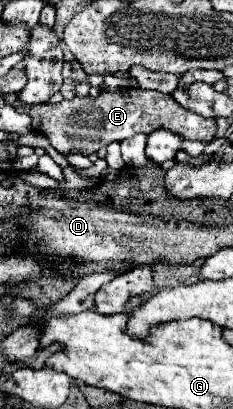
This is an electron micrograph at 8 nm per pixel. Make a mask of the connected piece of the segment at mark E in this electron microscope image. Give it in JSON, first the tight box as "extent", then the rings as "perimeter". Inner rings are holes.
{"extent":[20,88,216,156],"perimeter":[[[126,88],[118,92],[102,90],[98,98],[86,96],[86,98],[62,100],[60,104],[20,106],[20,110],[30,114],[32,128],[38,134],[46,134],[52,146],[56,146],[56,150],[62,154],[70,154],[72,148],[76,148],[78,154],[90,156],[100,146],[108,146],[110,142],[120,142],[134,134],[150,134],[158,128],[168,128],[170,132],[176,132],[186,140],[212,142],[216,138],[216,120],[184,110],[180,104],[172,100],[170,94],[162,94],[156,90],[138,90],[138,88]],[[48,128],[52,128],[52,132],[48,132]],[[68,138],[72,140],[72,148]],[[80,140],[90,140],[90,142],[80,142]]]}

